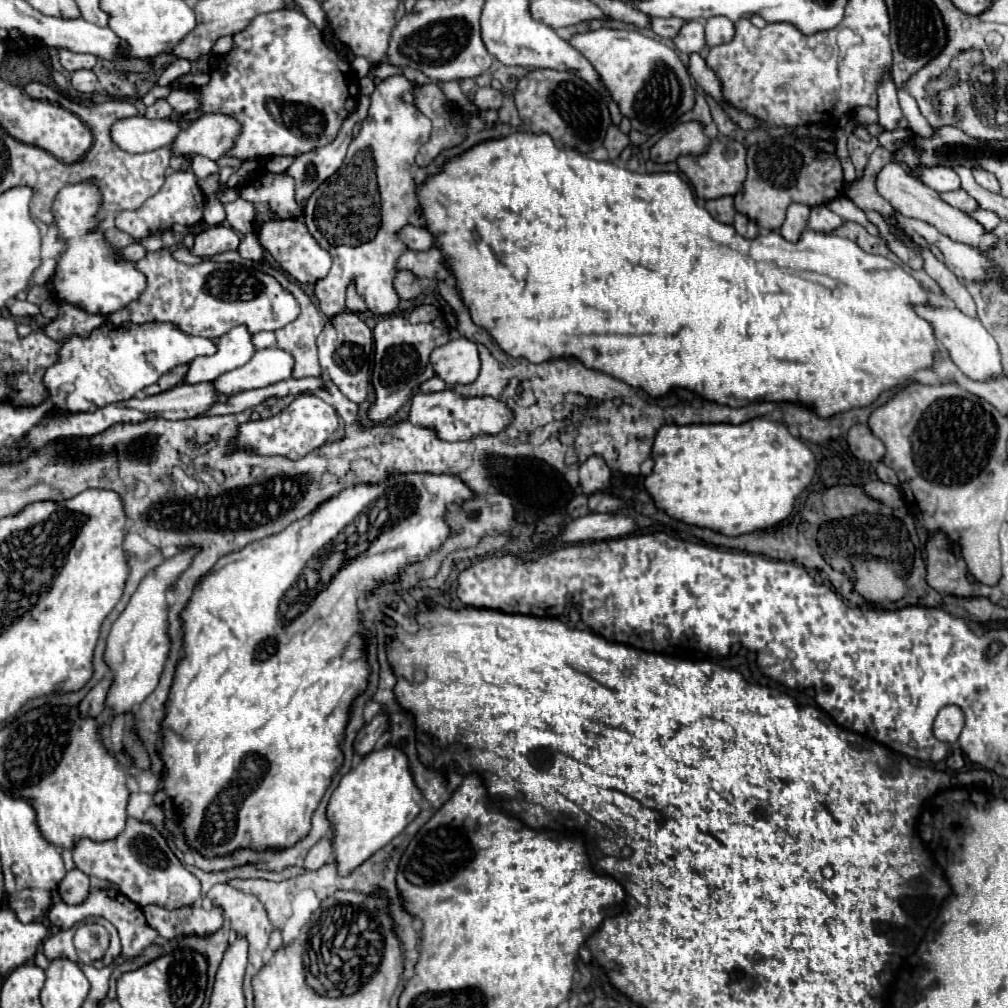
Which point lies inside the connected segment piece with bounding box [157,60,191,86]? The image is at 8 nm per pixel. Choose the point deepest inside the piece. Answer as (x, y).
(179, 66)

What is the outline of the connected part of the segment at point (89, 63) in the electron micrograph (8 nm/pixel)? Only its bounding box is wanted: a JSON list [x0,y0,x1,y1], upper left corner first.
[59,50,97,72]

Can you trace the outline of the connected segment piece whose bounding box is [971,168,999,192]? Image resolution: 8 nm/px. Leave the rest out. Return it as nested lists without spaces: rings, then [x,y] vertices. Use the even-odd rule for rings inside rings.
[[[973,168],[971,170],[977,184],[981,184],[983,188],[991,190],[991,192],[999,192],[999,182],[995,180],[995,176],[991,176],[991,172],[983,172],[983,168]]]

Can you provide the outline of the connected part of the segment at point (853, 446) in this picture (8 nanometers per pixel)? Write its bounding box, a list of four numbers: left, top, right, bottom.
[847,424,885,462]

